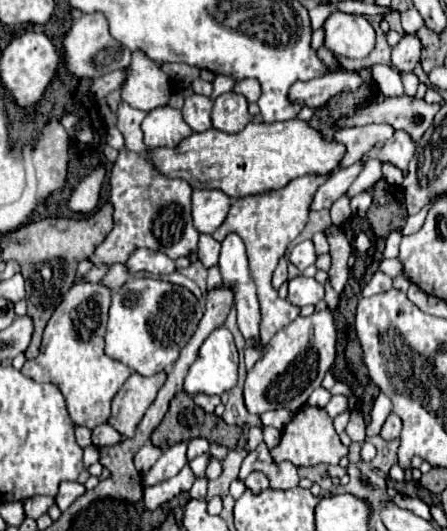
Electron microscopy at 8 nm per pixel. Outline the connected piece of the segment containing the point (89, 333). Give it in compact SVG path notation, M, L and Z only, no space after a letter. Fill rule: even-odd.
M77 283L63 297L61 305L49 319L39 355L25 361L21 373L39 383L55 383L67 401L69 415L75 425L95 429L109 421L111 401L131 375L129 367L103 353L103 335L107 327L107 311L111 305L111 289L101 283Z

